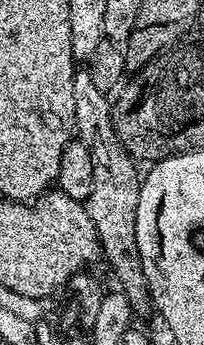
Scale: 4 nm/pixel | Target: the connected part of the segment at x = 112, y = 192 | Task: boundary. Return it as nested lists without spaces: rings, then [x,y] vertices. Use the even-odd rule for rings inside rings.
[[[86,67],[77,68],[74,75],[74,119],[75,136],[90,149],[90,159],[94,163],[94,188],[90,191],[86,208],[102,246],[103,260],[108,260],[113,275],[120,280],[119,292],[126,295],[133,314],[151,314],[154,306],[146,275],[142,271],[142,255],[138,255],[136,234],[136,212],[142,173],[141,170],[136,170],[139,169],[137,162],[133,161],[118,139],[114,105],[109,94],[98,91]]]

